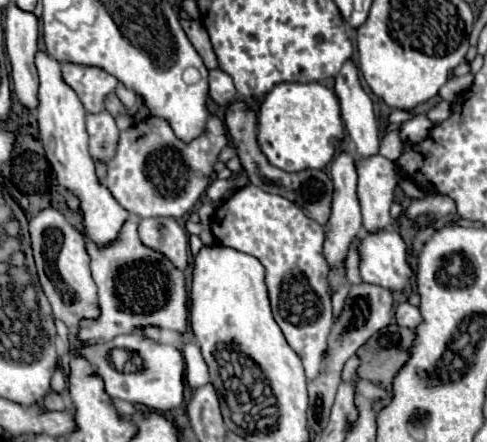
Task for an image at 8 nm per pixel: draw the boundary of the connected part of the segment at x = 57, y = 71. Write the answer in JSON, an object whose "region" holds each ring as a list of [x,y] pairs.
{"region":[[[47,52],[35,54],[35,66],[39,74],[39,92],[37,92],[37,124],[41,142],[45,148],[45,156],[49,164],[53,166],[59,184],[63,184],[67,190],[75,192],[81,200],[81,214],[83,214],[83,226],[89,238],[97,246],[105,246],[113,242],[123,226],[123,222],[129,218],[129,212],[115,202],[111,192],[97,182],[95,176],[95,164],[87,148],[87,132],[85,132],[85,110],[79,102],[79,96],[67,82],[63,82],[61,74],[61,62],[51,58]]]}

